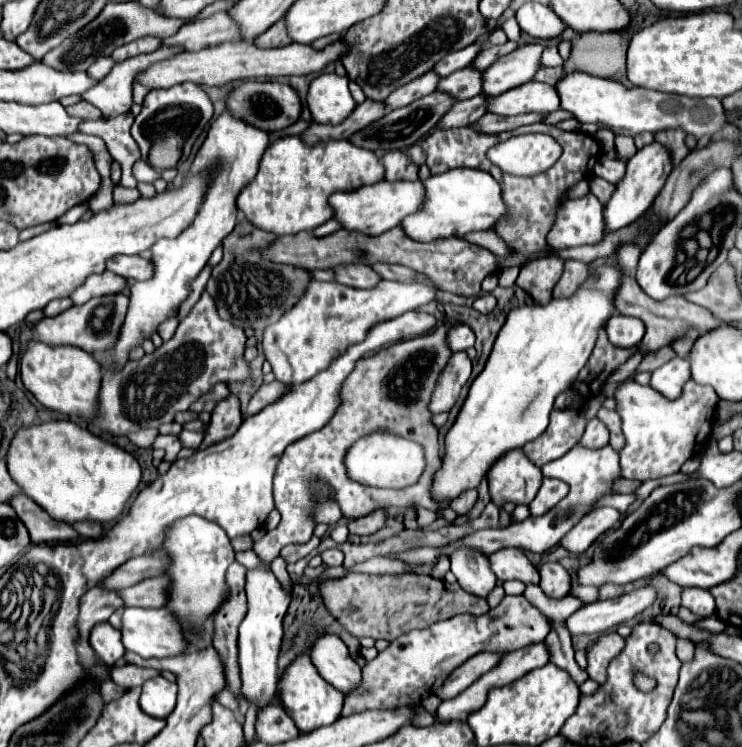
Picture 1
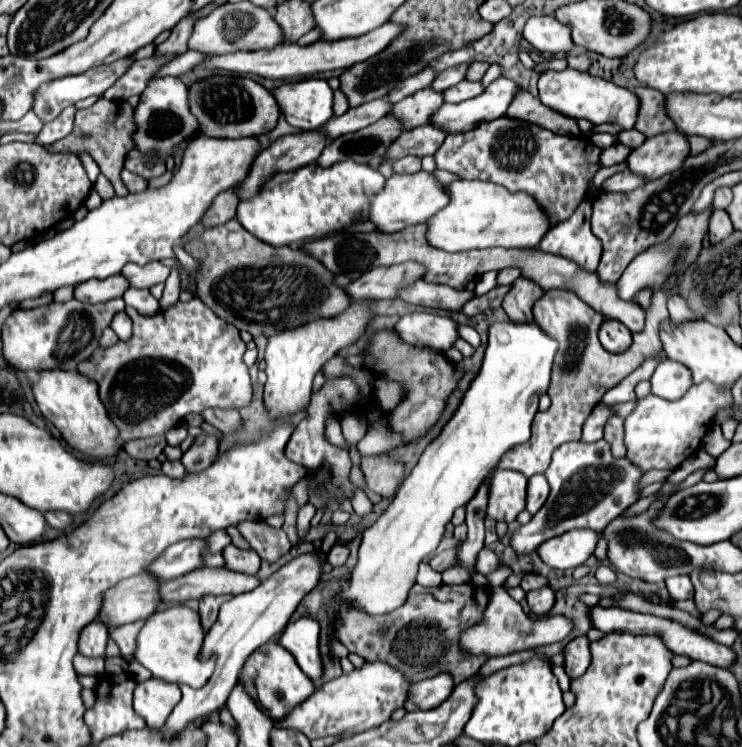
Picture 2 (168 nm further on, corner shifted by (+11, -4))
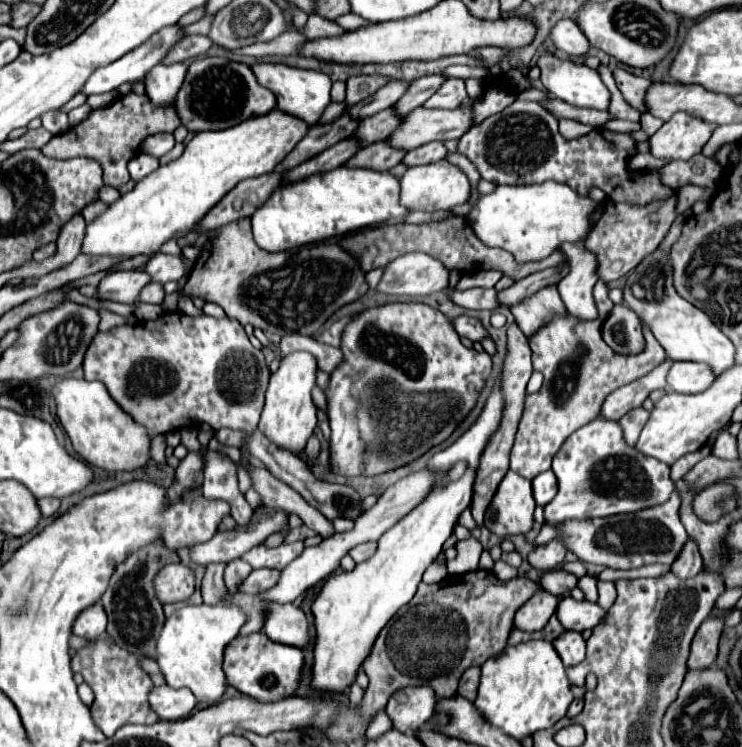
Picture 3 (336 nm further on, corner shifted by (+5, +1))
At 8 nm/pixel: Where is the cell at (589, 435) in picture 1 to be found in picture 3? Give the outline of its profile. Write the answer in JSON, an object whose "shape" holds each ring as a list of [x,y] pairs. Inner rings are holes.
{"shape":[[[667,359],[667,363],[661,363],[655,371],[651,371],[645,377],[639,377],[637,381],[619,387],[617,391],[613,391],[603,407],[601,407],[601,417],[609,419],[609,421],[617,421],[621,419],[625,413],[629,413],[635,407],[641,407],[641,403],[647,399],[647,395],[653,389],[667,389],[665,383],[665,375],[667,375],[667,367],[671,367],[671,359]]]}

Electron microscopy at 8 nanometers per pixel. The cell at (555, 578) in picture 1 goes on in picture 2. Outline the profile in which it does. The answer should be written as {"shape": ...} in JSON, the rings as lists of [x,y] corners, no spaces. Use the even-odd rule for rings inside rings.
{"shape":[[[539,588],[539,590],[531,590],[527,594],[527,604],[529,604],[529,610],[537,616],[543,616],[547,614],[553,604],[555,604],[555,592],[551,588]]]}

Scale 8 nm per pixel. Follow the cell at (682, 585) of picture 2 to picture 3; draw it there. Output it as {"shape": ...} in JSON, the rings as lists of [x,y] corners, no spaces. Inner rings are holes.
{"shape":[[[689,539],[687,547],[683,547],[683,551],[679,553],[679,559],[671,565],[671,573],[677,575],[679,579],[691,579],[701,569],[703,569],[703,559],[701,559],[695,543],[691,543],[691,539]]]}

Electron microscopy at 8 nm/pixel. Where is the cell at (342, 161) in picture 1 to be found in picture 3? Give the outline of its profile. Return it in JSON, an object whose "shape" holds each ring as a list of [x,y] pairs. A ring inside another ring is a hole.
{"shape":[[[341,165],[327,173],[315,173],[295,183],[285,183],[273,191],[271,199],[251,215],[253,235],[265,251],[287,251],[313,241],[331,237],[331,221],[335,221],[335,235],[353,229],[373,227],[405,213],[399,205],[399,181],[389,171],[375,171],[367,167]]]}

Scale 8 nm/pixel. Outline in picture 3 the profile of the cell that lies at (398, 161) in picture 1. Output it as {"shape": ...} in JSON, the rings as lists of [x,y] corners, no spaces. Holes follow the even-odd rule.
{"shape":[[[431,141],[431,143],[425,143],[413,151],[409,151],[409,155],[403,159],[403,163],[407,167],[413,167],[413,165],[427,165],[427,163],[435,163],[435,161],[441,161],[443,157],[447,155],[447,149],[443,147],[443,143],[439,141]]]}

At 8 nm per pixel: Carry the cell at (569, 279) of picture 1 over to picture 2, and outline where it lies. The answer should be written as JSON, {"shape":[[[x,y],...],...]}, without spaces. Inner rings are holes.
{"shape":[[[569,290],[545,292],[545,296],[533,306],[533,314],[535,314],[535,322],[541,326],[541,330],[559,342],[559,350],[553,360],[551,384],[549,384],[549,392],[547,392],[551,398],[551,406],[545,412],[537,412],[537,416],[531,424],[531,438],[525,444],[513,446],[499,460],[499,468],[521,472],[527,478],[531,478],[535,474],[543,474],[549,468],[551,454],[555,448],[559,448],[565,442],[581,438],[583,422],[587,420],[587,416],[595,408],[595,404],[601,402],[601,396],[605,396],[605,392],[609,388],[617,386],[623,378],[627,378],[633,370],[637,370],[647,358],[657,358],[661,354],[659,324],[661,324],[661,320],[665,320],[665,316],[669,316],[667,304],[665,304],[665,294],[659,290],[659,292],[655,292],[651,308],[647,310],[643,332],[633,334],[633,342],[627,352],[611,354],[601,346],[601,342],[597,338],[599,326],[603,322],[601,312],[593,310],[579,296],[571,296]]]}

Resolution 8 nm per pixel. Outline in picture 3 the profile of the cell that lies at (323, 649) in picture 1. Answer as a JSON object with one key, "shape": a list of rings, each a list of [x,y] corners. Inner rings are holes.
{"shape":[[[295,605],[271,607],[271,619],[267,619],[265,635],[277,643],[305,649],[311,643],[311,625],[307,615]]]}

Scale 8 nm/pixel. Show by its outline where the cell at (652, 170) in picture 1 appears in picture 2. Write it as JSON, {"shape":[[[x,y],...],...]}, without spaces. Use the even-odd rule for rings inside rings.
{"shape":[[[663,132],[653,138],[647,138],[639,148],[635,148],[629,158],[629,170],[635,174],[645,176],[649,182],[657,180],[673,168],[681,166],[681,160],[689,154],[689,140],[685,134],[677,132]]]}

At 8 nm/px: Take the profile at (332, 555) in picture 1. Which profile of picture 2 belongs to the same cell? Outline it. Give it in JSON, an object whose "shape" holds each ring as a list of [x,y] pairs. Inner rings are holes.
{"shape":[[[333,546],[329,552],[329,562],[331,566],[343,566],[349,558],[349,548],[347,546]]]}

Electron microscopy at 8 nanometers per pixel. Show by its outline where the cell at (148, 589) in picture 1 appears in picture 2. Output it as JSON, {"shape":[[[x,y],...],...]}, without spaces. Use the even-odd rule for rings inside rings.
{"shape":[[[199,568],[193,570],[185,576],[179,576],[175,580],[165,580],[159,588],[159,594],[163,602],[167,600],[189,600],[189,598],[201,598],[205,594],[213,596],[223,596],[223,594],[243,594],[253,588],[257,588],[261,580],[257,576],[241,574],[241,572],[231,572],[227,568]]]}

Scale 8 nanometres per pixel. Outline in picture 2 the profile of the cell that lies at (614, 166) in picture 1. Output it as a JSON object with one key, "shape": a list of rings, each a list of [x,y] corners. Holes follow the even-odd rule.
{"shape":[[[623,170],[615,176],[611,176],[603,184],[603,190],[605,192],[631,192],[635,188],[641,188],[643,184],[647,184],[647,180],[641,180],[641,176],[633,176],[629,170]]]}

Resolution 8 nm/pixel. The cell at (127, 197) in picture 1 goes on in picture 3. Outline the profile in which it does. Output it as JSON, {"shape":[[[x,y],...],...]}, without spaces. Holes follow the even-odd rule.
{"shape":[[[127,93],[121,95],[115,103],[103,109],[95,109],[79,125],[69,131],[55,135],[41,151],[53,159],[71,159],[71,157],[91,157],[103,169],[103,181],[111,187],[119,187],[129,181],[127,163],[135,157],[139,143],[155,133],[173,133],[181,125],[173,107],[153,107],[145,95]]]}

